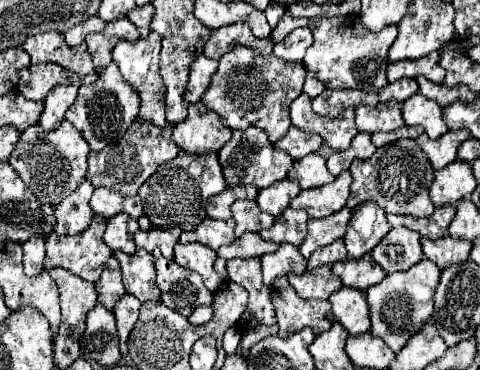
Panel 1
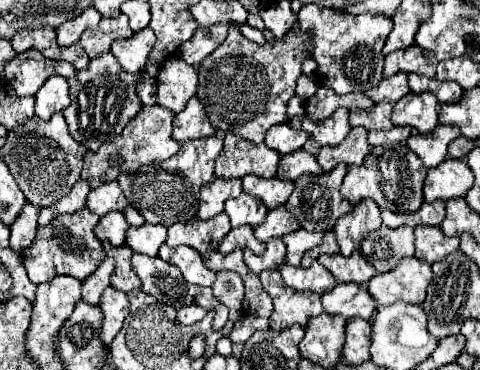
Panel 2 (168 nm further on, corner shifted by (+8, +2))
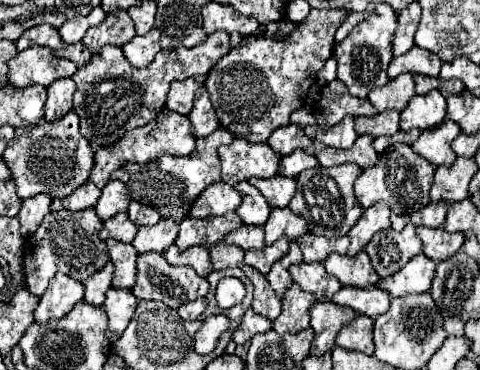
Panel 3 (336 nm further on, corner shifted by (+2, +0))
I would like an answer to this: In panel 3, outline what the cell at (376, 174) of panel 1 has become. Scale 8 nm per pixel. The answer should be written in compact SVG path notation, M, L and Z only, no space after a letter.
M394 145L394 149L386 149L386 153L380 155L374 167L362 171L362 175L356 179L354 193L362 209L368 209L378 201L386 201L392 213L410 215L420 211L430 201L428 191L432 185L432 177L434 177L434 165L430 161L416 155L408 145Z

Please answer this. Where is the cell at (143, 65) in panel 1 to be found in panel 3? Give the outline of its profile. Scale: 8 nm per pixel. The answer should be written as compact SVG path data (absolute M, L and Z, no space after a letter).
M152 29L150 33L142 37L134 37L122 47L126 59L130 61L132 67L146 67L152 63L154 55L160 51L160 33L158 29Z

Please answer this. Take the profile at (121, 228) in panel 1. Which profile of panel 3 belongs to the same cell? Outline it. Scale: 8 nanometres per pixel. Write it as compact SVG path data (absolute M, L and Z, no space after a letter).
M118 213L118 217L110 217L110 221L104 221L104 227L100 229L100 239L118 239L124 243L132 243L138 227L130 221L128 213Z

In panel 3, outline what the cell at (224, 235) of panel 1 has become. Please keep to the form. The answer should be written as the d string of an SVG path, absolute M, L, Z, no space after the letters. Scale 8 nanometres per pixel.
M230 211L222 217L206 217L206 219L184 219L180 223L180 233L176 239L178 249L188 249L192 245L212 247L220 239L224 239L226 233L238 229L242 225L242 219L236 215L236 211Z

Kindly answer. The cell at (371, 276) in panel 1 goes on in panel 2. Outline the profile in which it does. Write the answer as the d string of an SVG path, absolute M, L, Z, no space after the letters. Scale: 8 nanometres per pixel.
M354 251L350 257L342 255L320 255L318 261L336 277L340 283L368 283L378 271L364 259L360 251Z

